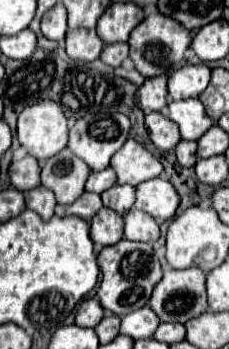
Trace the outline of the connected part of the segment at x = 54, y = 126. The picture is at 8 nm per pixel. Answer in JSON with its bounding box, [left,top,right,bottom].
[17,99,67,161]

